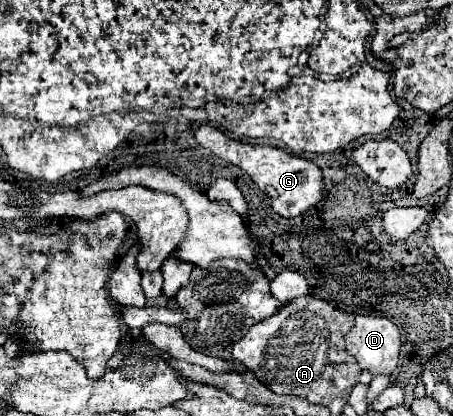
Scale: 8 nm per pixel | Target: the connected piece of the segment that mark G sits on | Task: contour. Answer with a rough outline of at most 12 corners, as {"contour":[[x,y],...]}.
{"contour":[[209,125],[195,139],[295,217],[323,197],[313,161],[247,145]]}

